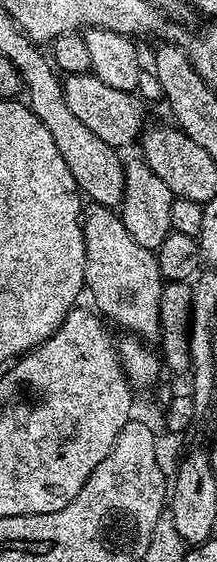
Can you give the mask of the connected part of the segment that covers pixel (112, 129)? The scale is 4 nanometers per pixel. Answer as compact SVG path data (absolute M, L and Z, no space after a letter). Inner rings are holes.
M82 72L76 76L67 76L62 81L65 102L69 110L80 120L84 126L89 126L97 138L109 142L117 150L124 150L131 143L138 141L144 135L143 119L147 116L148 105L136 95L135 92L113 90L113 86L105 86L101 78L91 72Z

